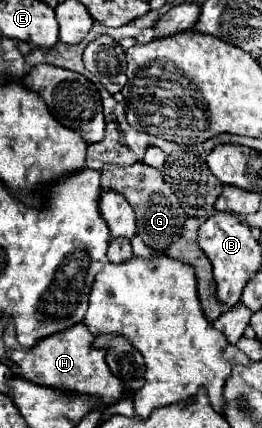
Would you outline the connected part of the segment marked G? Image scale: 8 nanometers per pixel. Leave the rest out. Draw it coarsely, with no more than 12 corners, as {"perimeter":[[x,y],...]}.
{"perimeter":[[109,163],[101,187],[127,197],[147,247],[181,239],[187,211],[157,167]]}

